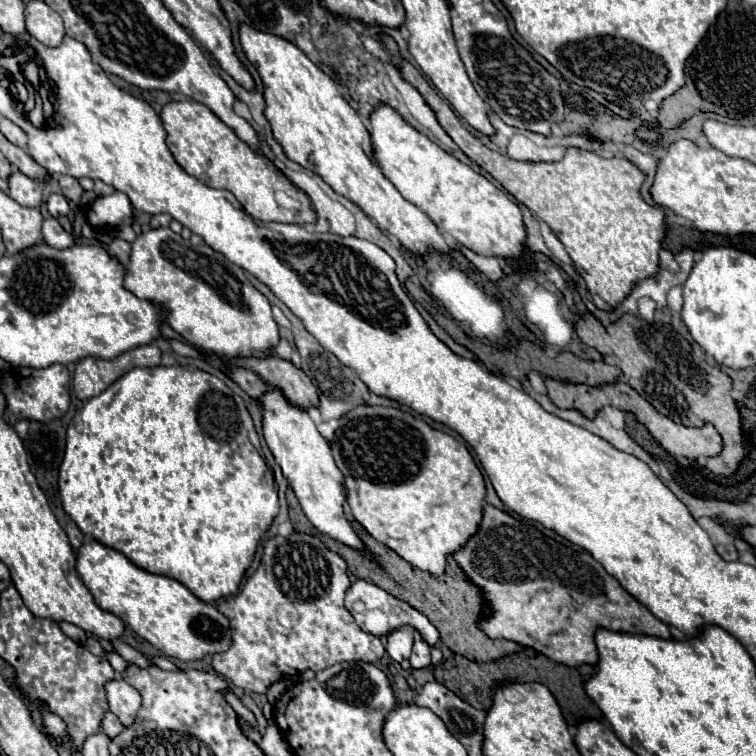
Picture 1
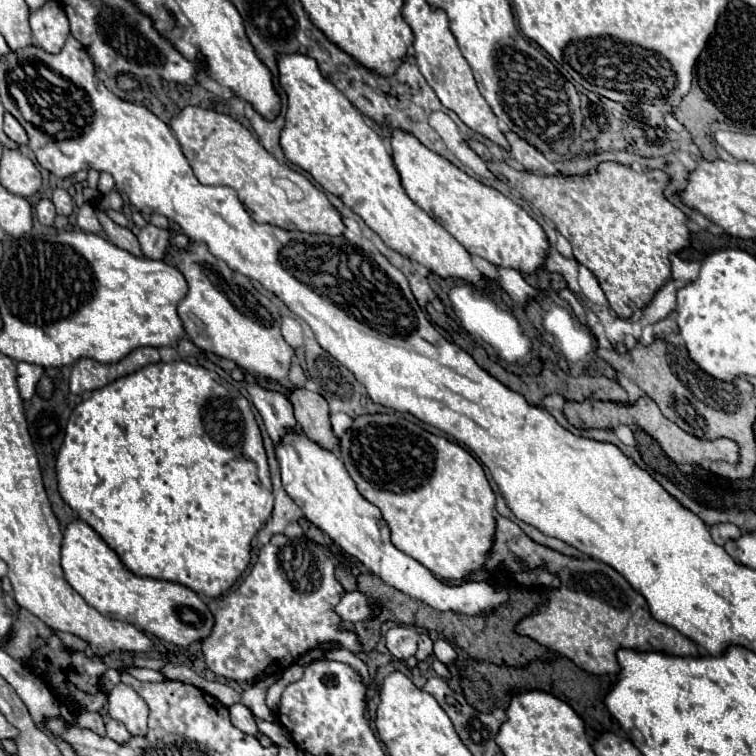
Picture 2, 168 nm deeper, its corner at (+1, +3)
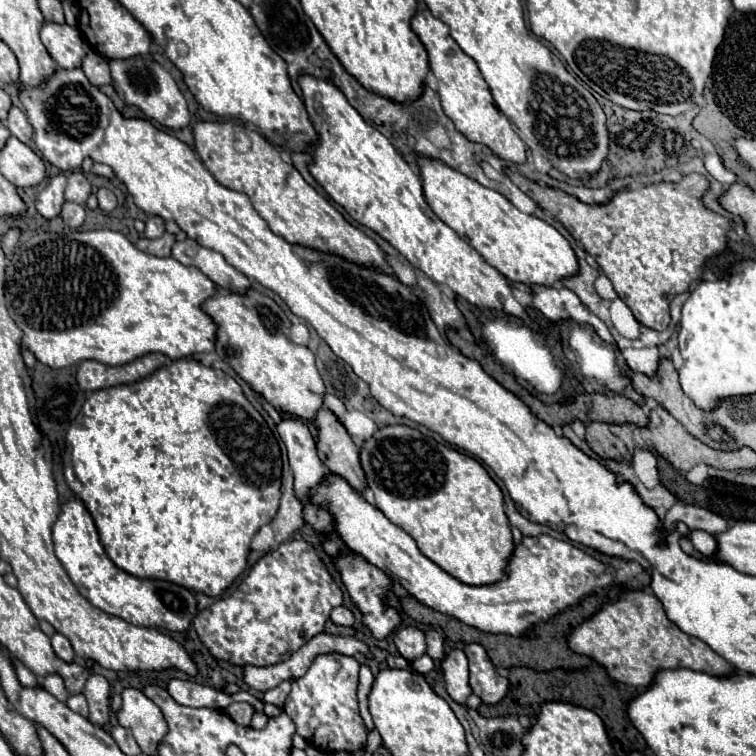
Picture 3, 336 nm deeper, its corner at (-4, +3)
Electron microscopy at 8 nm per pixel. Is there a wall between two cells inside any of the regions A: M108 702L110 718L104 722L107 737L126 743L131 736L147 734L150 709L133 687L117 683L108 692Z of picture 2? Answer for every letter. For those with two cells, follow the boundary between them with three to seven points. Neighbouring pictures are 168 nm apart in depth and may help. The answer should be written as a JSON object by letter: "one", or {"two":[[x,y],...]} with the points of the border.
{"A":{"two":[[110,718],[118,720],[132,735]]}}

